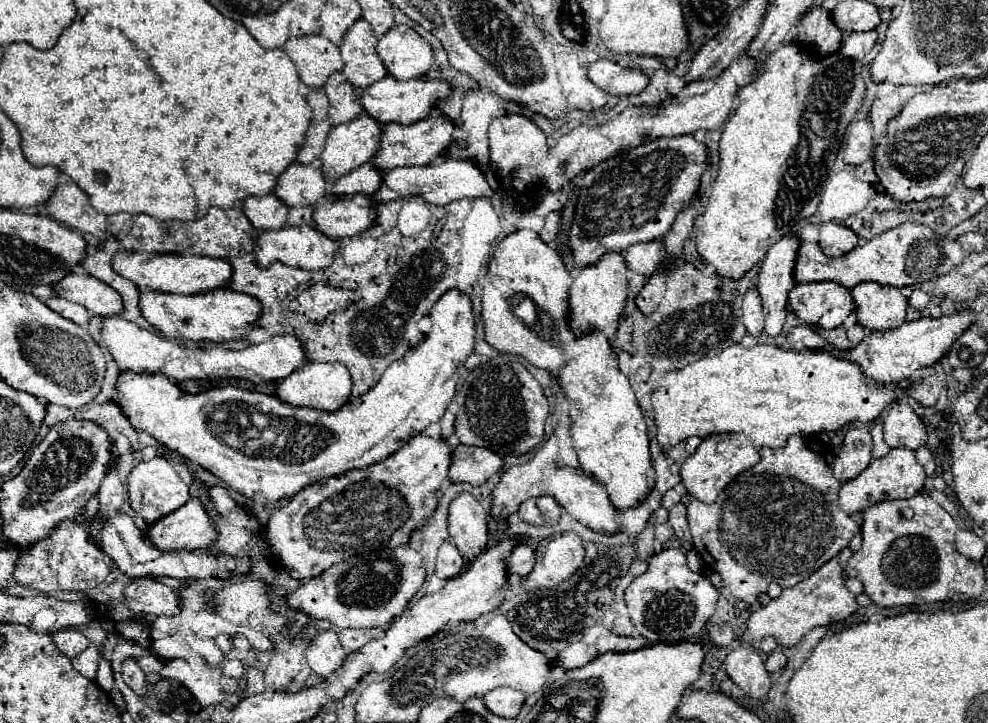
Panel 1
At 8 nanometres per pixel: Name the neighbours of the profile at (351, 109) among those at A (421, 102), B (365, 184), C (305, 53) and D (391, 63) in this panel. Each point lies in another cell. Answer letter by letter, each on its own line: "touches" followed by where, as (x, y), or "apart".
A: touches (360, 101)
B: apart
C: touches (329, 75)
D: apart

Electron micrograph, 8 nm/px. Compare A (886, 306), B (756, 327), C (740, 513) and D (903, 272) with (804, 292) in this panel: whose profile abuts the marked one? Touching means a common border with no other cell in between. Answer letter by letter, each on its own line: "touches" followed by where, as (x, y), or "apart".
A: touches (853, 300)
B: apart
C: apart
D: touches (824, 280)

